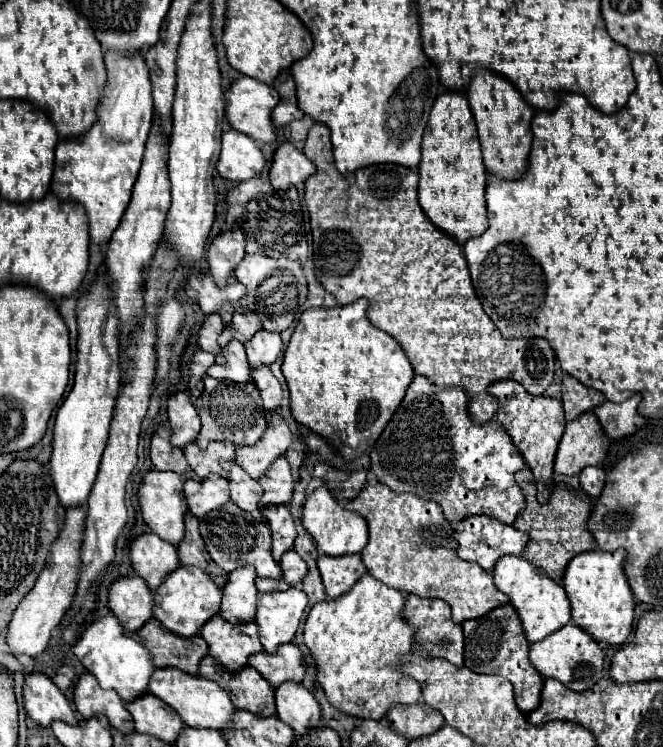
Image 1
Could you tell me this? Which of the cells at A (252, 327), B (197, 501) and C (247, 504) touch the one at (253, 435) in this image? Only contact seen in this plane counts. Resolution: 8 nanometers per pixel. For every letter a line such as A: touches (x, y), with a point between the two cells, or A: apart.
A: apart
B: apart
C: apart

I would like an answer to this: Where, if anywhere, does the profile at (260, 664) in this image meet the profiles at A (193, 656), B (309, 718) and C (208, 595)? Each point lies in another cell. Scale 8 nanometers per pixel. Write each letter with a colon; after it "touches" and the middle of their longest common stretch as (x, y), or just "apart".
A: apart
B: touches (289, 682)
C: apart

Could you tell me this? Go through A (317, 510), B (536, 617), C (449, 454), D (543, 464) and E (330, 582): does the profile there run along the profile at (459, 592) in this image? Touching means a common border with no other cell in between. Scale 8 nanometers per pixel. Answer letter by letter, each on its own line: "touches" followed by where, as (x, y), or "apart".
A: touches (363, 519)
B: touches (498, 588)
C: touches (418, 496)
D: apart
E: touches (363, 563)

